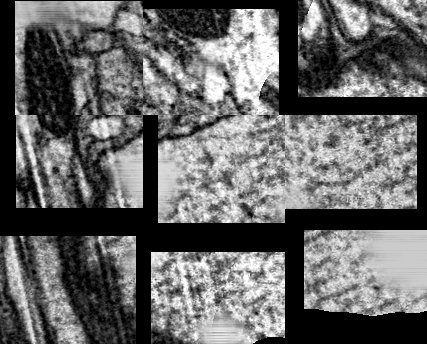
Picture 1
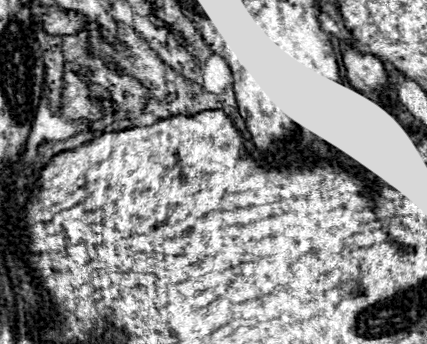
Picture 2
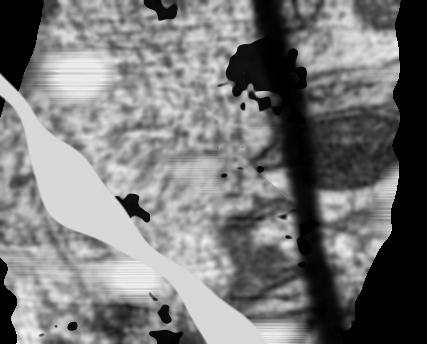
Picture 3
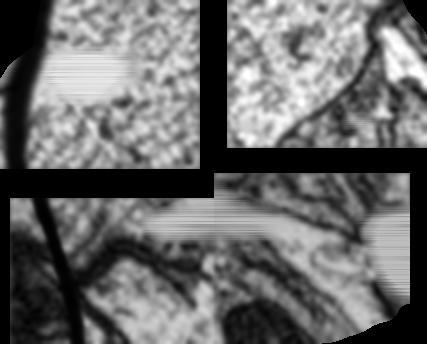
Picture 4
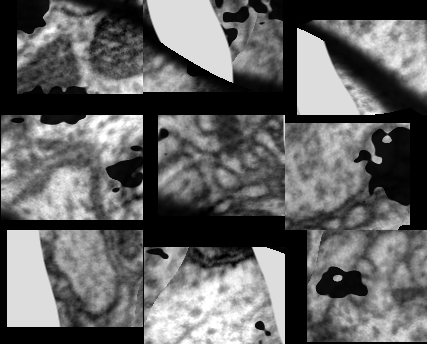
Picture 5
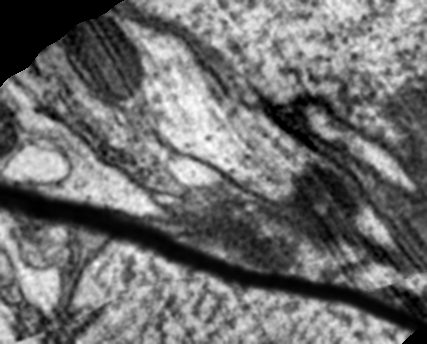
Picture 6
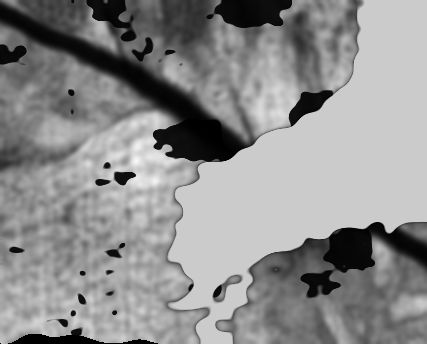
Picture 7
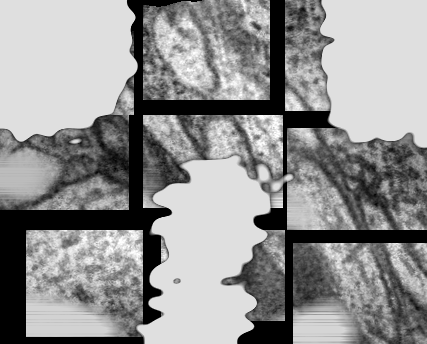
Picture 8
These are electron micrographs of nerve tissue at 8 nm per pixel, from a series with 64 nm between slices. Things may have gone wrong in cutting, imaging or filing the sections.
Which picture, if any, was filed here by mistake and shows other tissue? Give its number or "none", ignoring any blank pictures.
5

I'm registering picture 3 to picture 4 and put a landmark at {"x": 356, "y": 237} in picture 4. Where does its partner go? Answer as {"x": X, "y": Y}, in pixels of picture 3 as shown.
{"x": 303, "y": 16}

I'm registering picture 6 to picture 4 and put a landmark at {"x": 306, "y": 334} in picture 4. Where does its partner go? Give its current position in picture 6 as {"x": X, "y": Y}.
{"x": 68, "y": 73}

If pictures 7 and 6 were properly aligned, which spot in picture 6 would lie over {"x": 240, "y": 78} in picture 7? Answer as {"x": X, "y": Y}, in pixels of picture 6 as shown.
{"x": 169, "y": 133}

